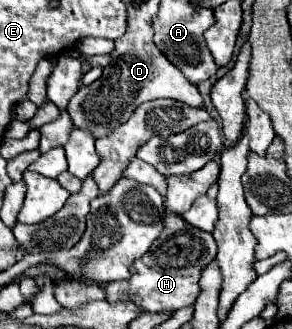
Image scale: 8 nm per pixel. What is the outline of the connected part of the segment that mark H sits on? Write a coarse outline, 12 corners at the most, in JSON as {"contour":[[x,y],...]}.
{"contour":[[165,217],[109,303],[143,313],[191,307],[217,255],[211,233]]}

